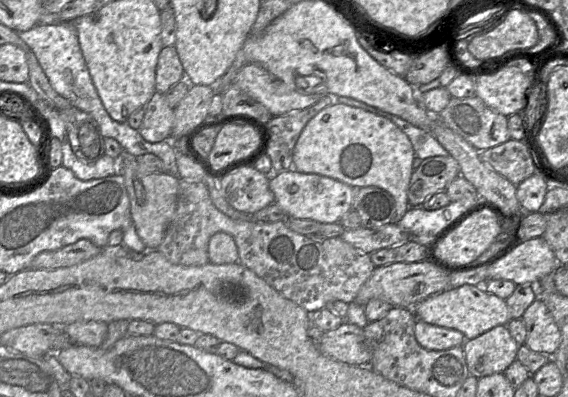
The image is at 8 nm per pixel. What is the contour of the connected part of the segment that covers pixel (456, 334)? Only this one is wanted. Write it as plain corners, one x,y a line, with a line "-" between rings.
416,321
415,338
417,342
428,350
447,350
456,346
463,346
466,341
463,333
446,327

